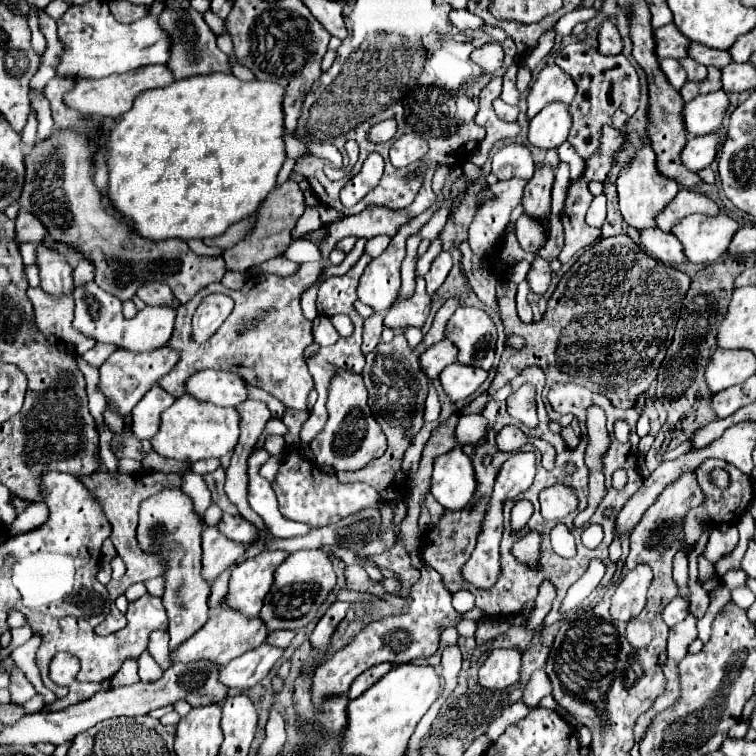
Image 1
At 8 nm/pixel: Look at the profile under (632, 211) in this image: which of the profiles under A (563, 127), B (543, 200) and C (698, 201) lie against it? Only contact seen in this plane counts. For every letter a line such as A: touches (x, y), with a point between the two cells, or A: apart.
A: apart
B: apart
C: touches (665, 207)

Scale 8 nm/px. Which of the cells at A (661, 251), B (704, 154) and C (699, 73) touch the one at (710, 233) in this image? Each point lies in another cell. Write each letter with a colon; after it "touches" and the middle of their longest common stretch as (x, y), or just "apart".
A: touches (680, 242)
B: apart
C: apart

